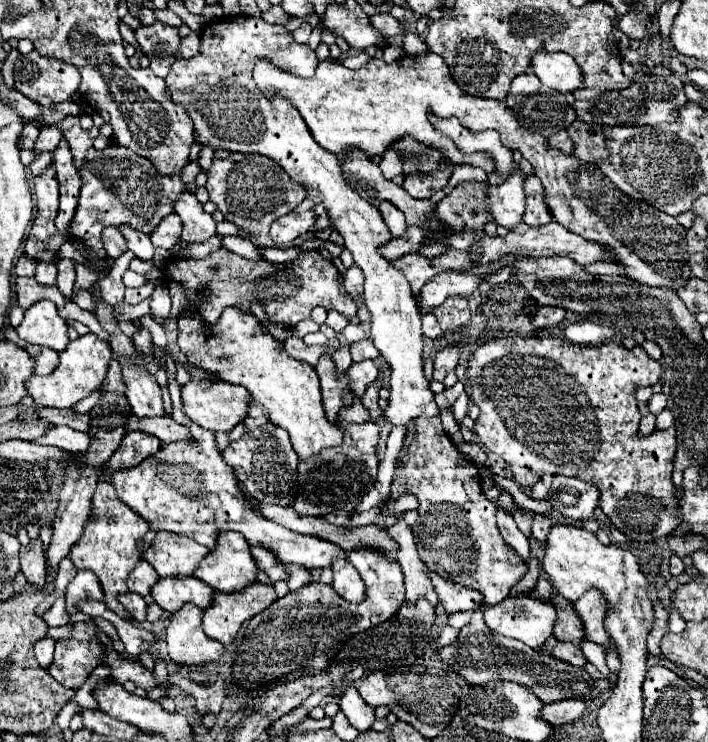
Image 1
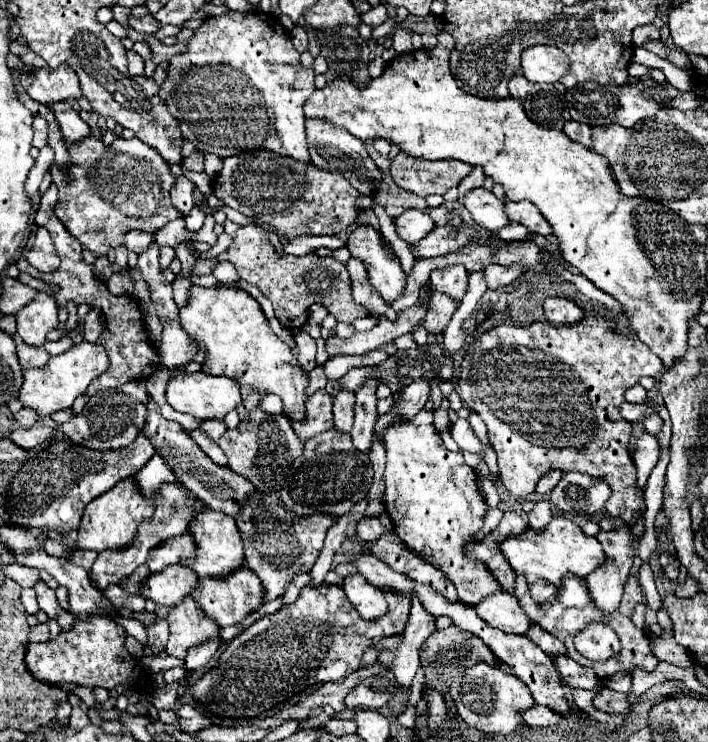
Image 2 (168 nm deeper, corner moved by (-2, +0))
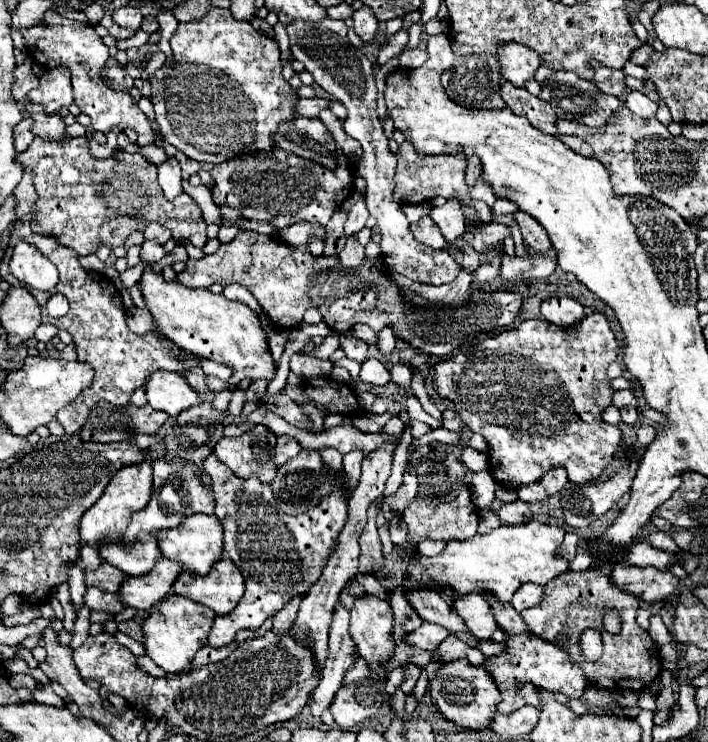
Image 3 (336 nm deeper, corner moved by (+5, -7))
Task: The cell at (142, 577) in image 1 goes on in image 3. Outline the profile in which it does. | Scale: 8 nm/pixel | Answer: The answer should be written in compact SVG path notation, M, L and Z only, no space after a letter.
M101 562L101 566L97 570L85 572L85 584L107 590L107 592L117 592L123 582L123 576L125 574L119 568L111 566L107 562Z

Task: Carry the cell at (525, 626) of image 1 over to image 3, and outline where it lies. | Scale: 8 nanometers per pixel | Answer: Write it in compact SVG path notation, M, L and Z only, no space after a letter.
M465 594L459 600L451 604L451 608L459 614L459 618L465 622L467 630L481 638L489 640L495 632L495 616L487 600L479 594Z

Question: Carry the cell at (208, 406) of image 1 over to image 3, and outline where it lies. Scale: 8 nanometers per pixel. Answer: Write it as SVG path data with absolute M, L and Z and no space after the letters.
M157 370L149 376L145 384L147 402L155 410L163 410L169 416L175 416L199 402L199 394L187 384L187 380L177 372Z

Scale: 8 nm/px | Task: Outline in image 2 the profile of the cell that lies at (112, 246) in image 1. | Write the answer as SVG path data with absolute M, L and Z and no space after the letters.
M126 231L124 233L124 247L134 253L142 253L152 241L154 241L154 237L146 235L142 231Z

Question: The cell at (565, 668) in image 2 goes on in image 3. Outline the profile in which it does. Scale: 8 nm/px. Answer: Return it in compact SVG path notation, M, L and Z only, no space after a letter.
M507 634L505 652L487 658L487 672L491 674L491 678L495 680L499 692L503 696L501 704L497 706L497 710L501 714L511 714L511 712L519 710L521 706L525 706L525 700L519 696L519 684L531 682L535 688L561 692L567 698L581 698L583 696L585 682L587 682L585 672L569 660L567 650L563 650L561 646L551 646L551 644L557 644L557 642L543 640L535 634L519 634L519 636Z

